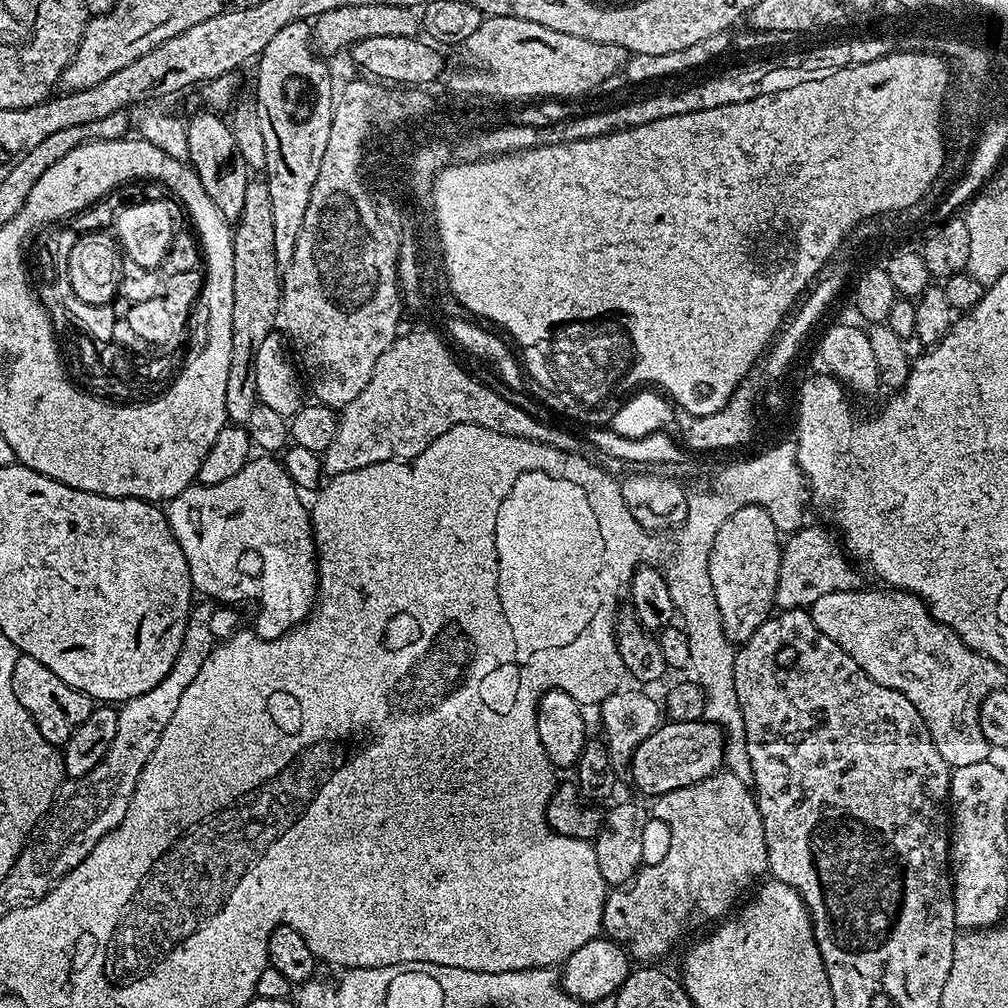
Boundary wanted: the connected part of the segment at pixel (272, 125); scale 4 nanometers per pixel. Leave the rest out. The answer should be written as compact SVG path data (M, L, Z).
M295 20L294 26L284 26L266 44L266 50L261 52L258 57L256 68L256 93L254 99L256 107L260 110L260 118L263 120L262 138L266 141L266 162L263 171L266 175L266 181L270 192L270 203L273 206L274 216L274 252L277 255L277 262L280 266L287 266L292 263L295 247L298 246L298 236L302 234L302 222L306 222L306 206L310 206L310 190L314 190L314 182L318 178L318 170L322 166L322 154L326 154L326 146L330 142L330 130L332 129L332 114L334 111L334 96L332 100L332 76L328 73L328 68L323 64L325 61L314 51L314 41L312 39L313 25L307 20Z

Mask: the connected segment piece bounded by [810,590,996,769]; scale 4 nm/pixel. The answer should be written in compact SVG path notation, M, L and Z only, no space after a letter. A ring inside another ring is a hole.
M864 591L822 594L822 598L818 598L818 602L814 602L810 609L814 626L818 626L826 638L842 646L842 650L846 650L846 654L850 654L850 658L854 658L864 673L874 678L874 682L890 686L890 690L898 690L898 694L910 698L914 710L922 714L922 722L926 722L926 730L930 730L934 746L938 754L942 754L949 769L989 759L990 745L982 734L982 725L978 723L978 710L985 698L984 684L996 676L992 660L964 645L960 635L935 620L923 600L911 592Z

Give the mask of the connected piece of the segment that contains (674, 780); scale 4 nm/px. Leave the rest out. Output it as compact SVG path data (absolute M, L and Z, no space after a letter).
M701 718L694 722L661 723L656 732L646 736L638 750L634 750L630 773L637 790L655 798L710 778L721 771L723 763L724 733L716 724Z

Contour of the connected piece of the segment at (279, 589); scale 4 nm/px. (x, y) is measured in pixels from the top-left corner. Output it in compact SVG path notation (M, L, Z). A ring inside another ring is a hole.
M260 454L255 458L249 459L248 464L242 466L242 470L238 470L238 474L234 474L234 478L226 478L226 482L218 482L217 484L193 483L192 487L182 490L182 494L178 494L172 500L167 501L166 504L168 525L172 527L172 533L178 542L178 546L182 546L182 554L186 554L186 562L190 566L193 589L199 595L200 592L204 595L201 597L207 598L212 602L221 600L224 604L240 604L243 600L253 600L260 607L260 613L256 616L254 631L263 640L270 640L274 635L274 629L272 629L272 604L308 604L307 606L312 606L316 603L318 595L316 541L312 539L312 521L309 509L306 504L304 508L303 502L300 501L300 496L302 496L301 489L296 487L295 482L290 478L290 474L286 474L283 463L271 455Z

